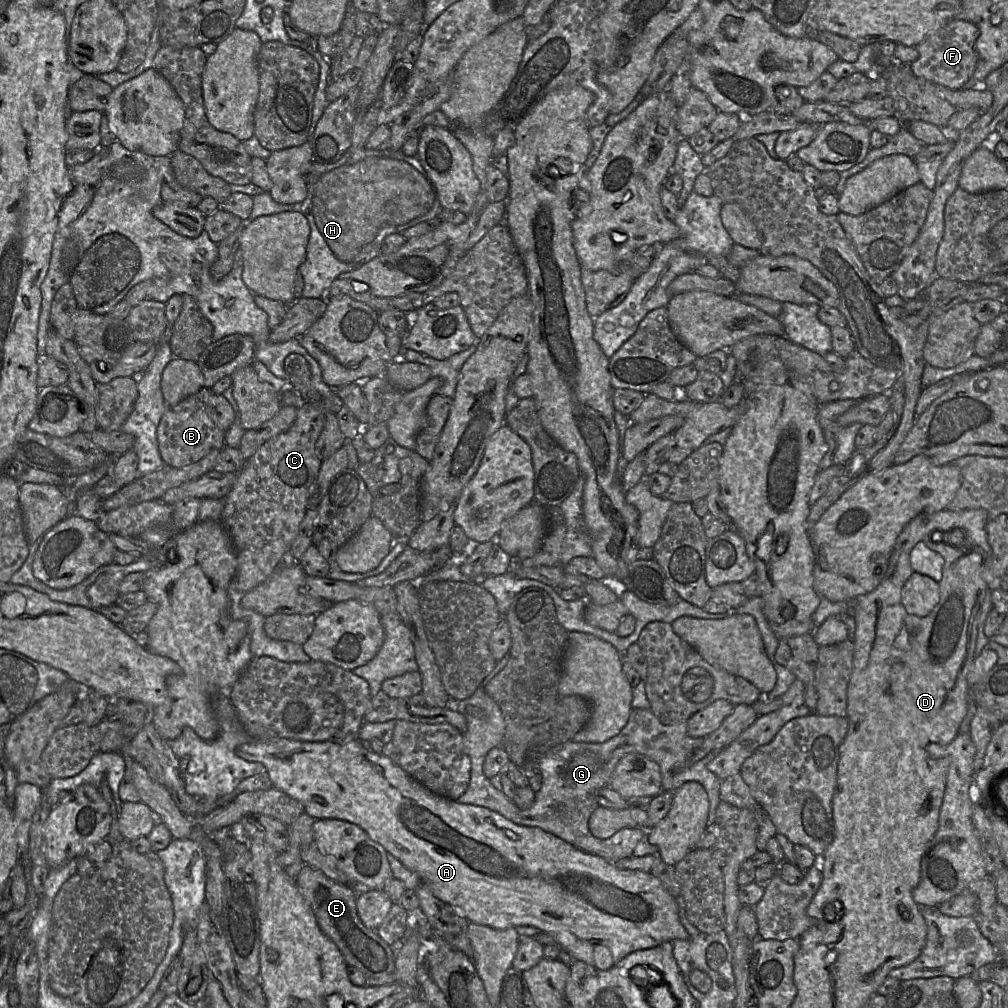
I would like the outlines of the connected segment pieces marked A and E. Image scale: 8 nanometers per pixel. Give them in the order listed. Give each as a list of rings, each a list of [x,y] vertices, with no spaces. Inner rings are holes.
[[[277,737],[261,738],[239,745],[235,753],[238,757],[248,762],[260,762],[263,764],[271,780],[272,787],[299,801],[304,807],[304,812],[315,820],[338,819],[358,825],[373,841],[382,845],[388,853],[391,853],[404,866],[414,872],[438,899],[456,908],[469,922],[498,930],[517,926],[538,928],[541,932],[550,934],[555,939],[557,946],[568,953],[573,960],[583,961],[598,970],[612,968],[617,962],[633,951],[653,948],[664,942],[672,942],[676,939],[686,940],[689,938],[688,932],[679,919],[676,898],[669,894],[662,882],[652,874],[642,871],[619,869],[614,863],[594,854],[584,852],[538,827],[518,825],[486,807],[461,804],[456,800],[434,794],[407,774],[398,764],[394,764],[389,758],[382,754],[377,754],[373,750],[366,749],[358,739],[346,743],[338,743],[334,741],[302,742]]]
[[[305,864],[296,882],[311,907],[321,931],[329,937],[341,952],[346,964],[360,970],[366,977],[367,986],[382,986],[397,982],[393,947],[388,945],[376,930],[367,928],[357,911],[357,891],[350,885],[338,883],[320,869]]]

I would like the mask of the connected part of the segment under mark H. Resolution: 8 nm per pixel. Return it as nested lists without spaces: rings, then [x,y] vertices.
[[[350,147],[335,163],[312,162],[314,177],[308,183],[307,197],[301,205],[301,213],[310,225],[306,260],[299,267],[304,279],[302,298],[325,298],[326,291],[341,273],[357,270],[377,257],[388,235],[403,233],[412,226],[437,217],[444,209],[437,189],[419,158],[406,156],[401,150]]]

